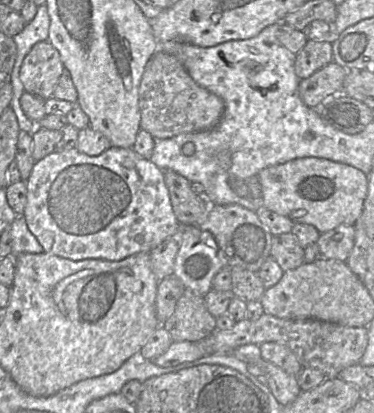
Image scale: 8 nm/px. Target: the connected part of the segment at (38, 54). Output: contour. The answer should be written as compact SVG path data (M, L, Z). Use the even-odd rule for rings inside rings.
M46 40L36 43L24 57L19 78L25 91L47 100L54 97L64 69L59 51Z

